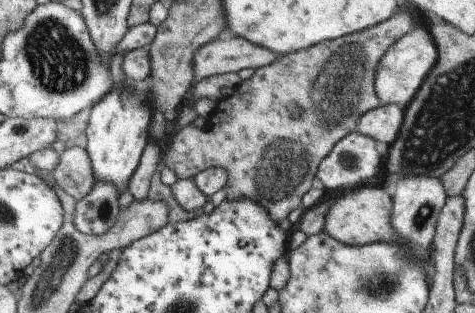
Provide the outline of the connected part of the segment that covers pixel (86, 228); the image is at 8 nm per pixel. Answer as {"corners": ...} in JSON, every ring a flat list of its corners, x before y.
{"corners":[[102,179,95,181,89,195,77,202,74,222,80,232,101,235,118,220,119,186]]}

